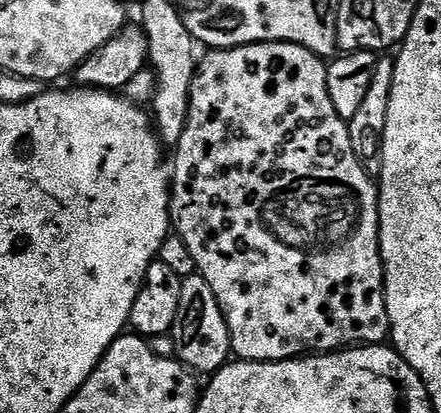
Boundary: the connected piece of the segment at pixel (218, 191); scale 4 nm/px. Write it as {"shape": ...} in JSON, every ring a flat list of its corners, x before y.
{"shape":[[264,41,264,42,262,42,262,44,261,44,261,45,241,45,241,46,240,46,240,47,236,47,236,48,235,48,235,49,216,49,216,50,213,50,213,51,210,51,210,52,207,52,207,54,208,54,208,55,207,55,207,57,206,57,206,58,205,58,205,57,204,57,204,56,203,56,203,57,202,57,202,58,201,58,201,60,199,60,199,62,198,62,198,67,197,67,197,69,195,69,195,70,194,70,194,81,193,81,193,83,192,83,192,84,190,84,190,106,189,106,189,107,188,107,188,123,187,123,187,124,186,124,186,126,185,126,185,127,184,127,184,135,180,135,180,139,179,139,179,140,178,140,178,143,177,143,177,146,176,146,176,152,178,152,178,154,176,154,176,155,175,155,175,157,174,157,174,165,173,165,173,161,172,161,172,184,171,184,171,186,170,186,170,219,171,219,171,222,172,222,172,229,173,229,173,232,174,232,174,233,175,233,175,234,177,234,177,236,179,236,179,237,182,237,182,238,183,238,183,239,184,239,184,243,188,243,188,251,192,251,192,259,196,259,196,270,197,270,197,272,199,272,199,273,201,273,201,275,202,275,202,277,203,277,203,278,204,278,204,280,205,280,205,281,206,281,206,282,207,282,207,283,208,283,208,287,212,287,212,291,213,291,213,292,214,292,214,294,215,294,215,295,216,295,216,299,217,299,217,300,218,300,218,302,219,302,219,303,220,303,220,307,221,307,221,308,222,308,222,314,223,314,223,315,224,315,224,319,225,319,225,320,226,320,226,326,227,326,227,327,228,327,228,331,229,331,229,332,230,332,230,347,231,347,231,350,232,350,232,353,233,353,233,356,234,356,234,357,235,357,235,358,237,358,237,360,240,360,240,361,289,361,289,360,291,360,291,359,297,359,297,358,299,358,299,357,301,357,301,356,303,356,303,355,325,355,325,354,327,354,327,353,329,353,329,352,331,352,331,351,341,351,341,350,343,350,343,349,345,349,345,348,347,348,347,347,354,347,354,346,357,346,357,345,358,345,358,344,359,344,359,343,361,343,361,344,362,344,362,345,380,345,380,344,383,344,383,342,385,342,385,341,386,341,386,340,387,340,387,338,389,338,389,336,390,336,390,320,389,320,389,319,388,319,388,311,387,311,387,310,386,310,386,280,385,280,385,279,384,279,384,275,383,275,383,274,382,274,382,255,381,255,381,252,380,252,380,250,379,250,379,248,378,248,378,187,377,187,377,184,375,184,375,182,374,182,374,181,373,181,373,180,372,180,372,177,371,177,371,174,369,174,369,173,367,173,367,171,366,171,366,168,365,168,365,167,364,167,364,166,362,166,362,164,361,164,361,163,360,163,360,159,359,159,359,158,358,158,358,156,357,156,357,155,356,155,356,151,352,151,352,139,351,139,351,138,350,138,350,126,349,126,349,124,348,124,348,123,347,123,347,122,346,122,346,121,345,121,345,120,344,120,344,119,340,119,340,115,336,115,336,107,332,107,332,99,331,99,331,98,330,98,330,96,329,96,329,95,328,95,328,79,327,79,327,78,326,78,326,70,327,70,327,68,328,68,328,65,327,65,327,62,326,62,326,61,325,61,325,60,323,60,323,58,321,58,321,57,318,57,318,56,317,56,317,55,315,55,315,54,314,54,314,53,313,53,313,52,312,52,312,51,308,51,308,50,307,50,307,49,305,49,305,48,304,48,304,47,300,47,300,46,299,46,299,45,294,45,294,44,292,44,292,43,291,43,291,42,290,42,290,41]]}

